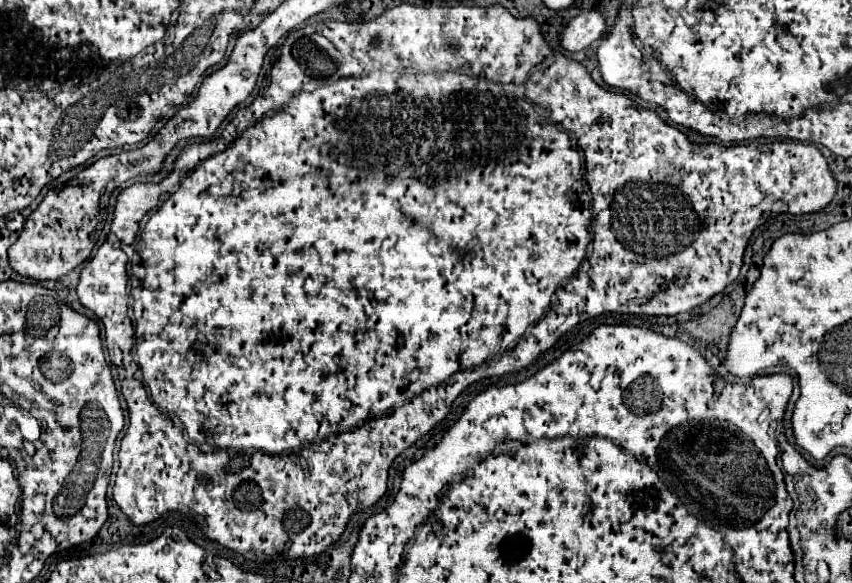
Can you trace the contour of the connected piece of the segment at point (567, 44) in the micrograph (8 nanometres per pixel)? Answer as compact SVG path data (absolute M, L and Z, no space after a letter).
M583 11L581 15L573 17L569 25L563 29L559 43L565 51L571 53L583 51L593 41L601 39L605 31L607 25L605 25L605 15L601 11Z

